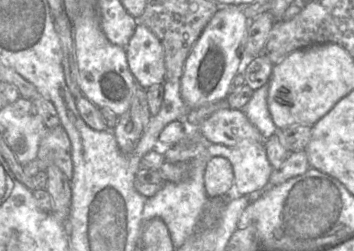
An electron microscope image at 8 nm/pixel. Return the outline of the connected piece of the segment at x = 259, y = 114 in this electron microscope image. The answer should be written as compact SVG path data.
M269 82L254 90L251 99L242 110L248 120L259 130L266 140L277 131L277 127L268 110L268 90Z

